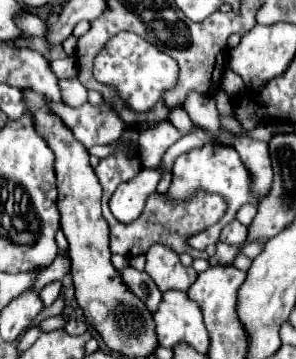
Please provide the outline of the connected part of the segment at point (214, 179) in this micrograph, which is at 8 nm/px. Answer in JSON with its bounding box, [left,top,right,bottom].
[166,143,256,251]

